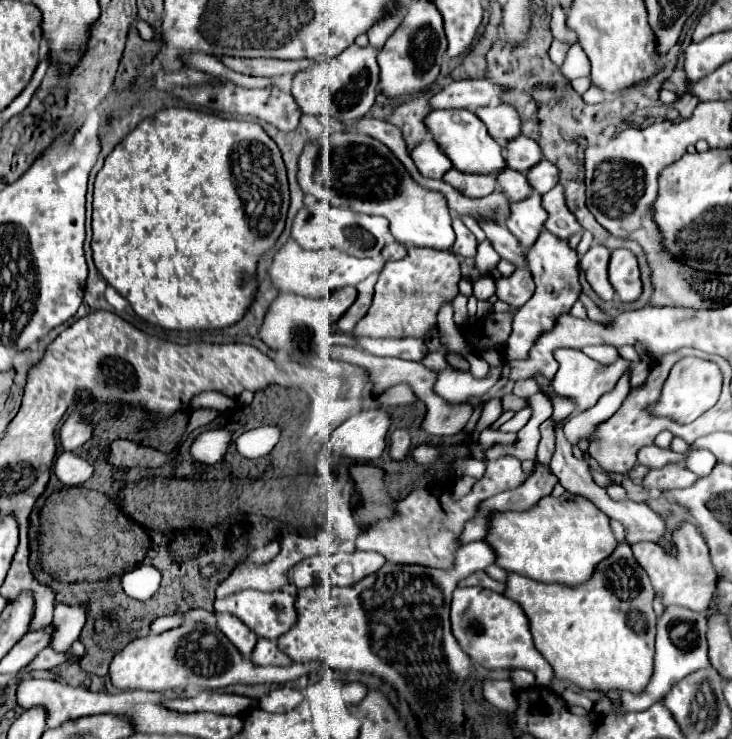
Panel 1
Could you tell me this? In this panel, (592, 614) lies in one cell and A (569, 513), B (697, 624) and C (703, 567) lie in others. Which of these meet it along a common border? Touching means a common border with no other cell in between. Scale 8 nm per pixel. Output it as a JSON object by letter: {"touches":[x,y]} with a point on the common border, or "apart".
{"A":{"touches":[562,582]},"B":{"touches":[653,663]},"C":{"touches":[643,570]}}

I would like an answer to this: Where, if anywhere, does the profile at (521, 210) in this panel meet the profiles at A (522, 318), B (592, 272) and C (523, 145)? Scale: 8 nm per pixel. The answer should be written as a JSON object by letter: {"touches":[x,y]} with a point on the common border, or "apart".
{"A":{"touches":[535,240]},"B":"apart","C":"apart"}

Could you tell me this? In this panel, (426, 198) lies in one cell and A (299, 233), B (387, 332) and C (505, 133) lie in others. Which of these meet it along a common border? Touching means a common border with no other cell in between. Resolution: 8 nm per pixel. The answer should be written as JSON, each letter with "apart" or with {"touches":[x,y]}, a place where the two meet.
{"A":{"touches":[376,215]},"B":{"touches":[429,247]},"C":"apart"}

